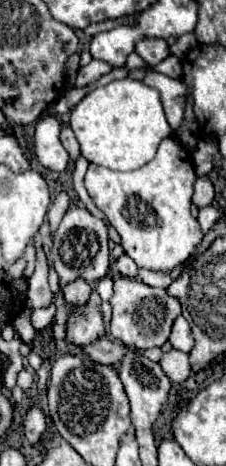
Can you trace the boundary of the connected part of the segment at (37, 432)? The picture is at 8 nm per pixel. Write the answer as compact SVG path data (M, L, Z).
M30 408L28 410L26 422L24 422L24 432L26 432L26 438L28 438L30 444L40 442L40 438L46 432L46 420L44 420L44 414L42 414L40 408Z

